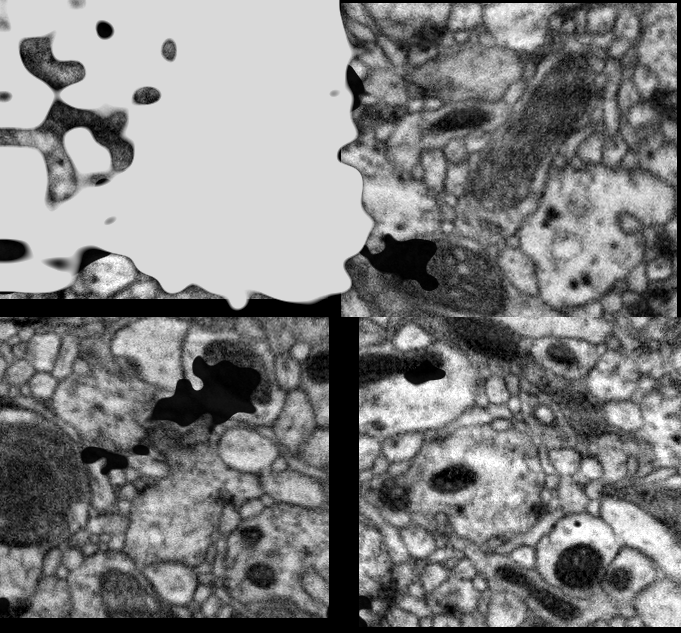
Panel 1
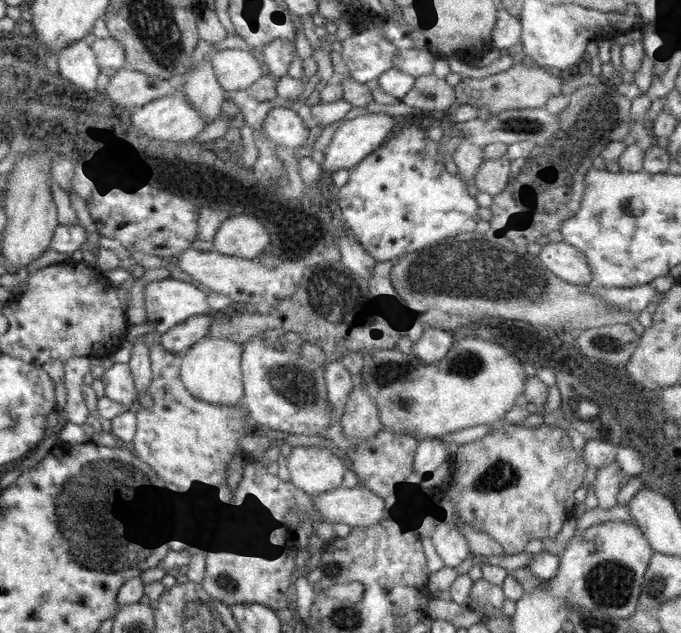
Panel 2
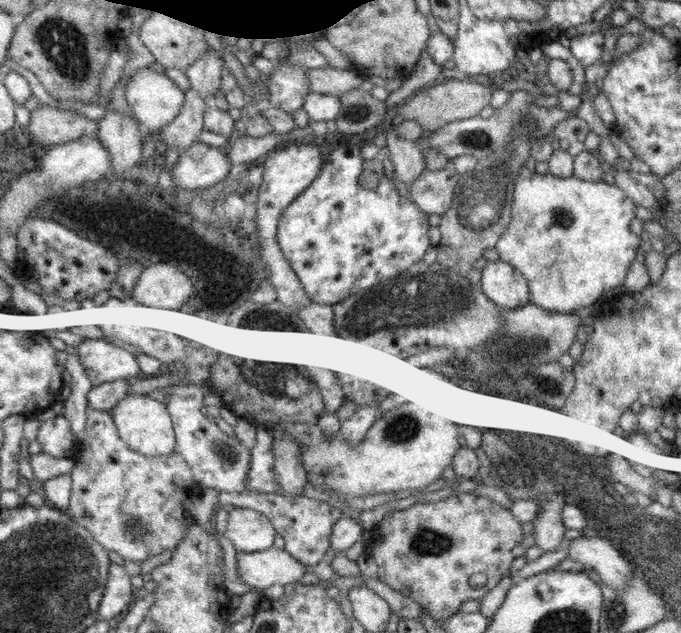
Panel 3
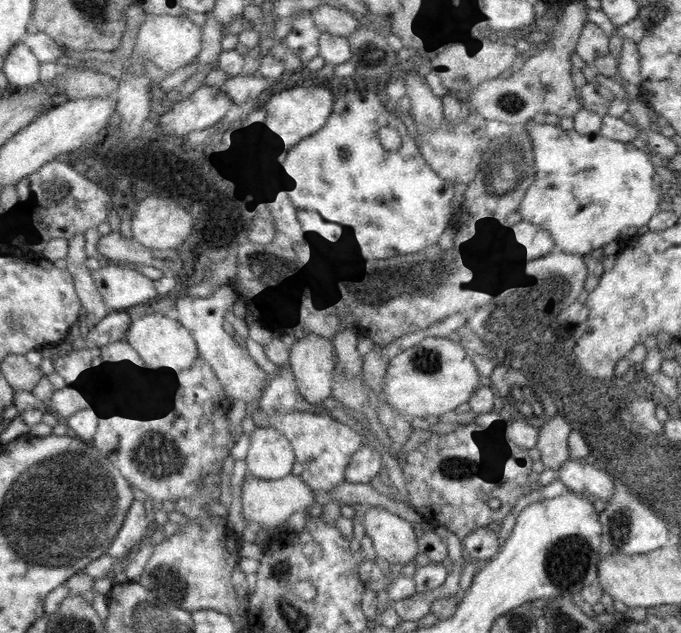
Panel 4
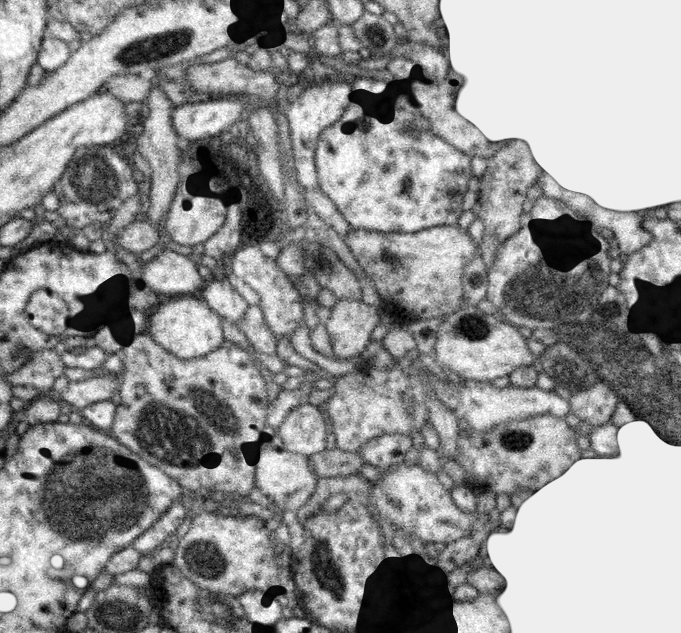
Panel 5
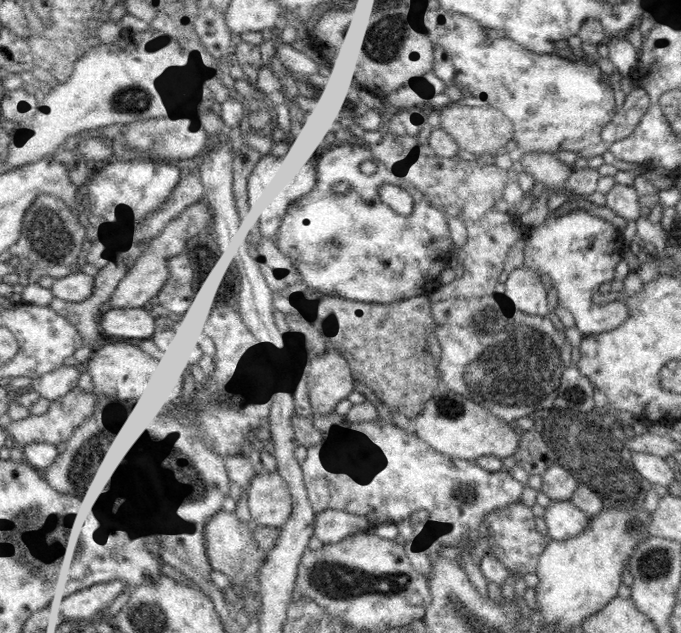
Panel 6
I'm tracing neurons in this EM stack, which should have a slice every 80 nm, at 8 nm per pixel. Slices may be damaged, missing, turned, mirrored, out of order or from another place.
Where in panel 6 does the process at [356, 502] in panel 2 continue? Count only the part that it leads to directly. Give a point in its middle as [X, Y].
[230, 548]

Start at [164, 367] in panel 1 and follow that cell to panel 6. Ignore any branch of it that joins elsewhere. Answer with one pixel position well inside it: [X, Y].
[120, 370]

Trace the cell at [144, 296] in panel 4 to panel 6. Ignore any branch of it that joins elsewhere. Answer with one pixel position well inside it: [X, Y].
[133, 324]

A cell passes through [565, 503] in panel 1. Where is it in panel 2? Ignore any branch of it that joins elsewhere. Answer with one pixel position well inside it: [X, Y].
[607, 483]

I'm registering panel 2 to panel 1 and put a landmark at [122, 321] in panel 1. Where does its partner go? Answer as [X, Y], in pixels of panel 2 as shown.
[188, 351]

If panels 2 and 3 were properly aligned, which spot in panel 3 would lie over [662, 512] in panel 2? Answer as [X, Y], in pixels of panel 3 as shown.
[614, 560]

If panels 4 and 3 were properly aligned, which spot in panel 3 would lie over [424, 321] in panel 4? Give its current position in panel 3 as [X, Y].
[411, 349]

